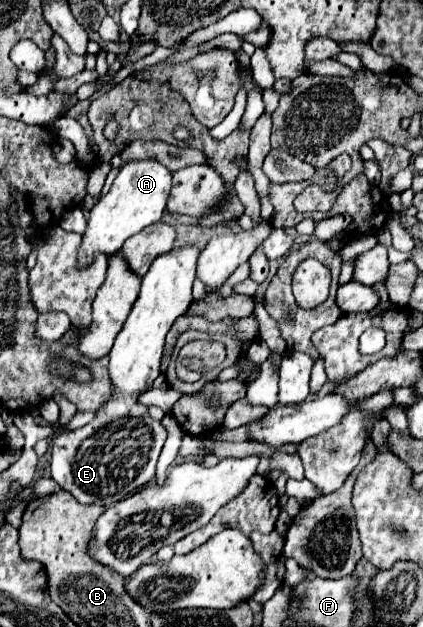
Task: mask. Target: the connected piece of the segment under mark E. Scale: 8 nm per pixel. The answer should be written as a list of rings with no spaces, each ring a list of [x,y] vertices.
[[[183,245],[161,253],[151,263],[143,277],[141,293],[109,353],[109,375],[115,387],[113,397],[97,411],[97,417],[89,425],[75,431],[59,431],[53,439],[51,477],[65,491],[73,493],[79,503],[109,507],[155,479],[155,465],[167,431],[161,421],[147,415],[147,407],[139,405],[137,397],[159,375],[165,335],[193,301],[191,285],[195,281],[197,257],[197,245]]]

